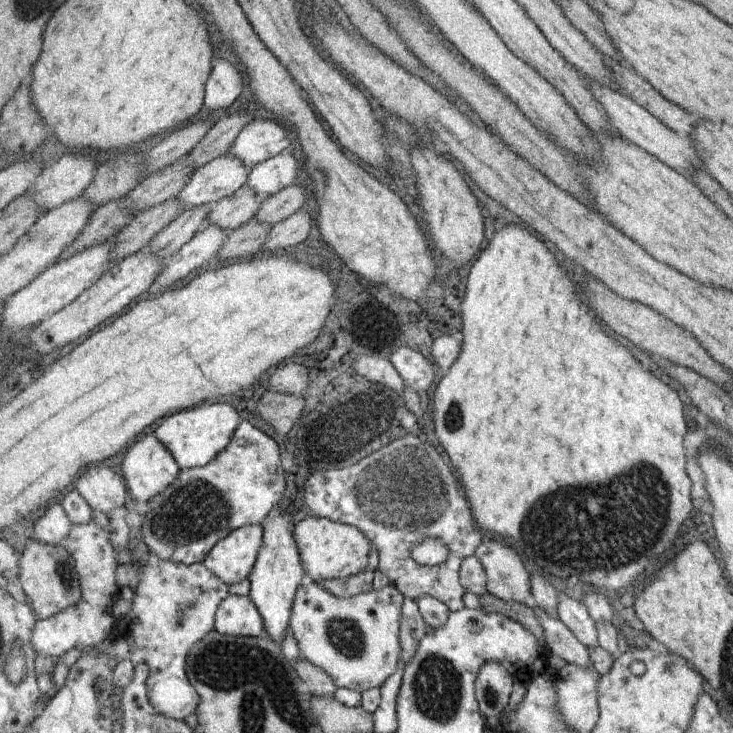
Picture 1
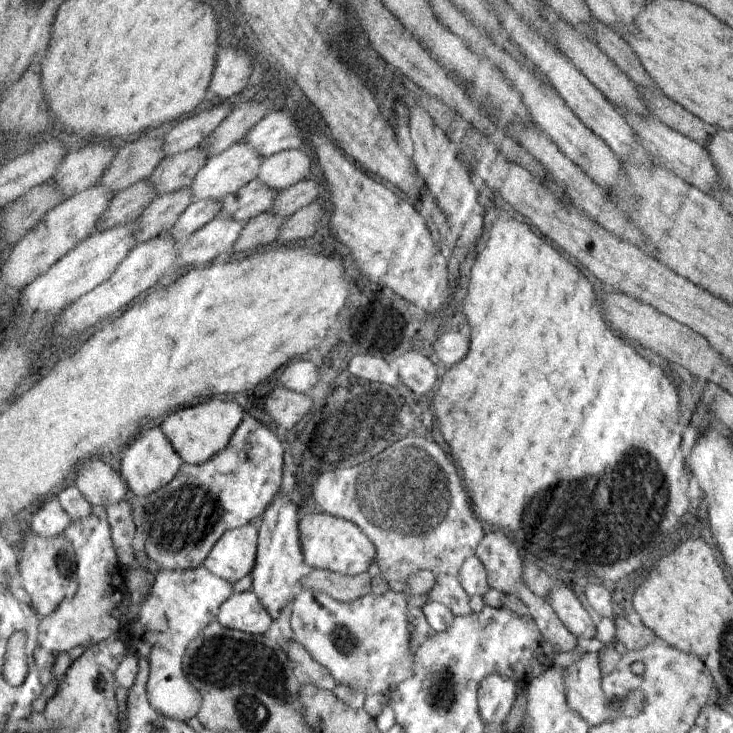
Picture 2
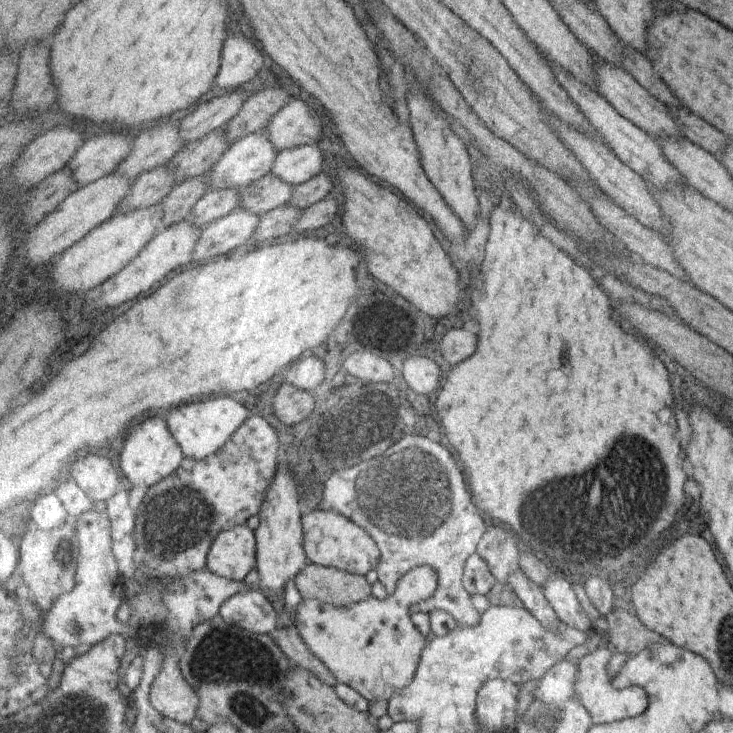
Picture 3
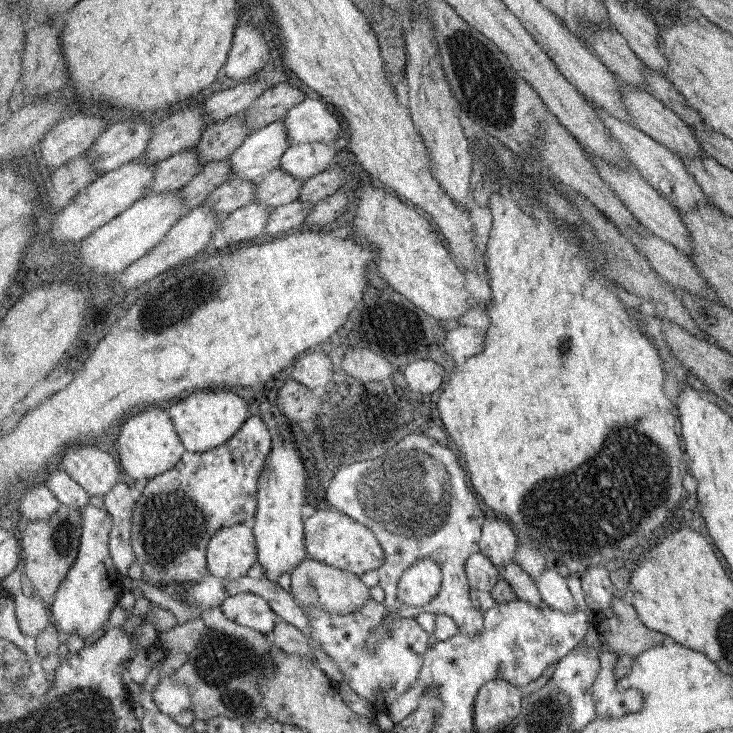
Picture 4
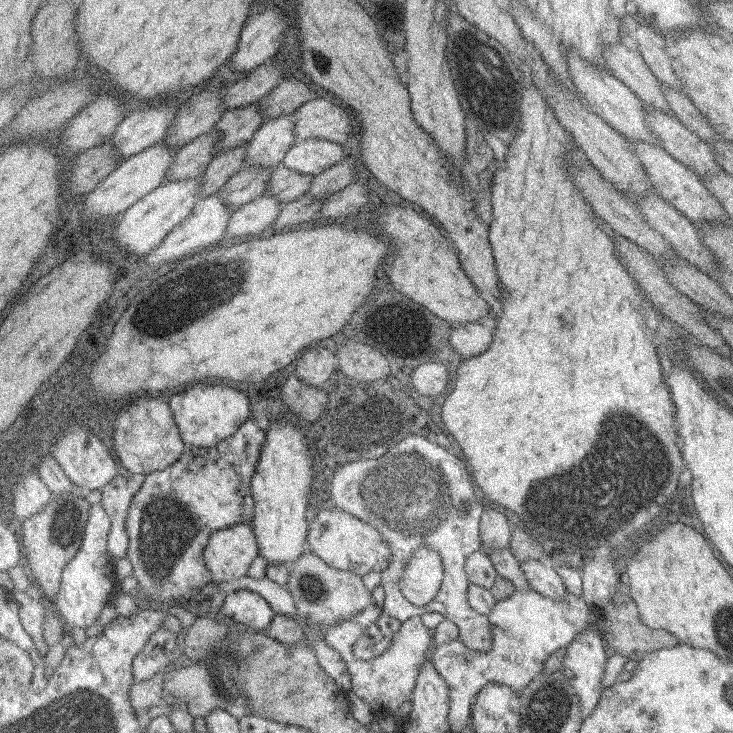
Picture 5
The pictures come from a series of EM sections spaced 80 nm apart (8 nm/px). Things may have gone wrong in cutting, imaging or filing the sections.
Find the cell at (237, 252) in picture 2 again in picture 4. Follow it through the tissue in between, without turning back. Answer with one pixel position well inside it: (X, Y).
(292, 216)

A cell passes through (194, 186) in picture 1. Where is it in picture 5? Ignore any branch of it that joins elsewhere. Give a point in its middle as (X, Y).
(271, 146)

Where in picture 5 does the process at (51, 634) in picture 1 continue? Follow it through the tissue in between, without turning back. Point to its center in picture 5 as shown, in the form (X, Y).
(90, 584)

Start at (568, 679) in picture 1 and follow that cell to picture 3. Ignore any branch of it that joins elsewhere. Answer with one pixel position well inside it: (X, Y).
(596, 690)

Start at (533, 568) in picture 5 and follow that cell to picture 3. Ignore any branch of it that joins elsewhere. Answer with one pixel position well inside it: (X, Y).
(563, 597)

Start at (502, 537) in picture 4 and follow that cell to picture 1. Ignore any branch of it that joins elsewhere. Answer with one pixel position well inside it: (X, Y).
(508, 578)

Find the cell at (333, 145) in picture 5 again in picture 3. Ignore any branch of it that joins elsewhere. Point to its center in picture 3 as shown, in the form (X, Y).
(297, 165)

